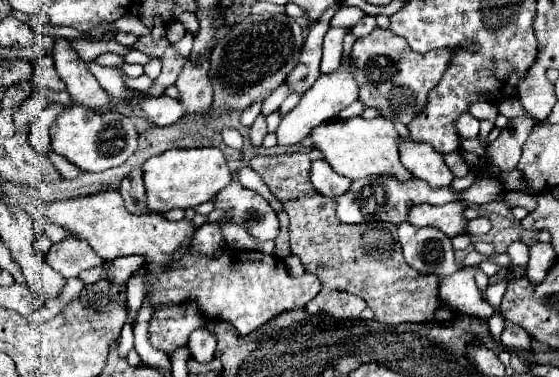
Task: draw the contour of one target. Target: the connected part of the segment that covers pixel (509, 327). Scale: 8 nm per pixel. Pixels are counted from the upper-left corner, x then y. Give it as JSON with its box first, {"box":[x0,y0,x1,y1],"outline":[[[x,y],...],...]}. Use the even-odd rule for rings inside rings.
{"box":[500,319,530,351],"outline":[[[504,319],[504,331],[502,331],[502,337],[500,341],[514,349],[514,351],[520,351],[520,349],[530,349],[530,335],[524,333],[524,329],[508,319]]]}

